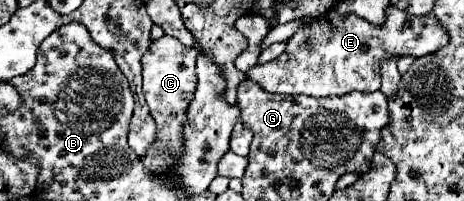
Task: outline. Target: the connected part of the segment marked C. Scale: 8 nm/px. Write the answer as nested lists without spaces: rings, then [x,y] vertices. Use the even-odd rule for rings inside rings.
[[[159,37],[151,41],[147,53],[141,59],[143,65],[143,93],[145,101],[151,109],[151,115],[157,123],[157,141],[149,151],[141,157],[145,167],[151,171],[171,171],[171,165],[179,165],[179,151],[183,145],[183,135],[181,135],[181,125],[185,123],[185,111],[187,105],[193,97],[197,77],[195,77],[195,57],[197,49],[195,47],[183,47],[179,39],[175,37]]]

